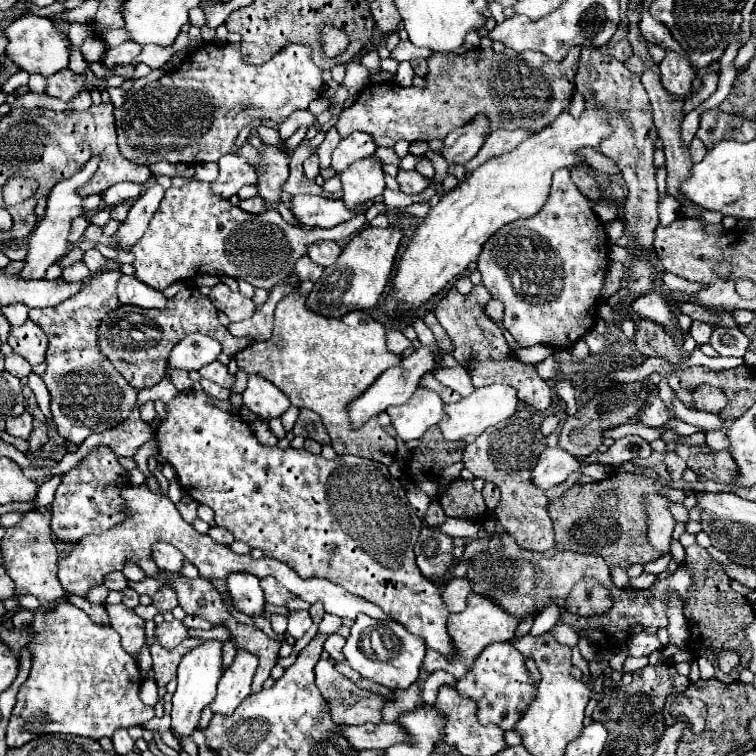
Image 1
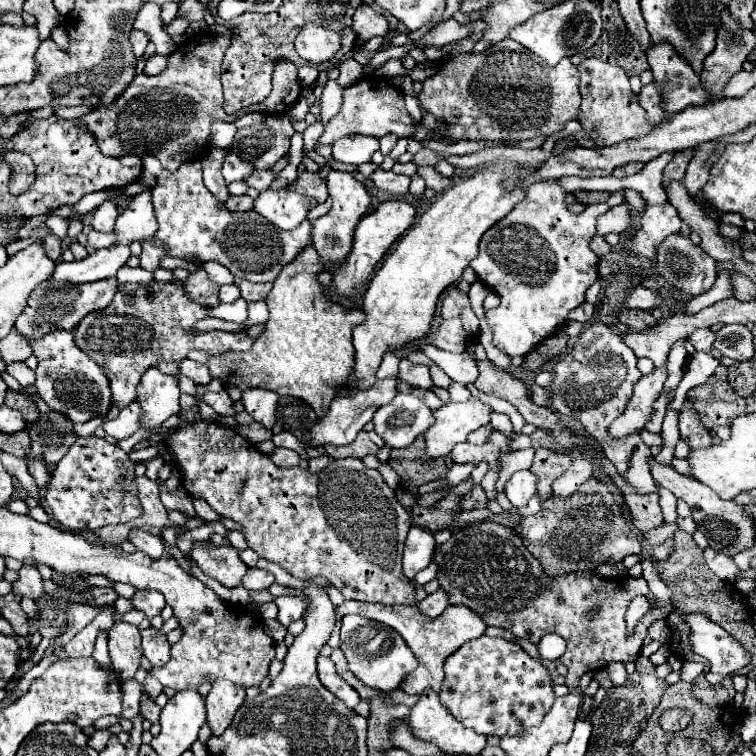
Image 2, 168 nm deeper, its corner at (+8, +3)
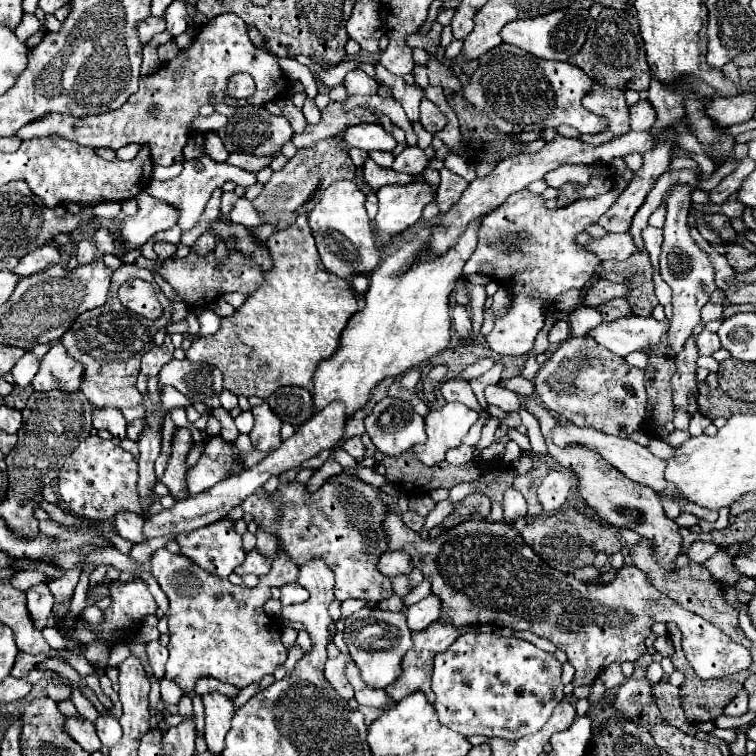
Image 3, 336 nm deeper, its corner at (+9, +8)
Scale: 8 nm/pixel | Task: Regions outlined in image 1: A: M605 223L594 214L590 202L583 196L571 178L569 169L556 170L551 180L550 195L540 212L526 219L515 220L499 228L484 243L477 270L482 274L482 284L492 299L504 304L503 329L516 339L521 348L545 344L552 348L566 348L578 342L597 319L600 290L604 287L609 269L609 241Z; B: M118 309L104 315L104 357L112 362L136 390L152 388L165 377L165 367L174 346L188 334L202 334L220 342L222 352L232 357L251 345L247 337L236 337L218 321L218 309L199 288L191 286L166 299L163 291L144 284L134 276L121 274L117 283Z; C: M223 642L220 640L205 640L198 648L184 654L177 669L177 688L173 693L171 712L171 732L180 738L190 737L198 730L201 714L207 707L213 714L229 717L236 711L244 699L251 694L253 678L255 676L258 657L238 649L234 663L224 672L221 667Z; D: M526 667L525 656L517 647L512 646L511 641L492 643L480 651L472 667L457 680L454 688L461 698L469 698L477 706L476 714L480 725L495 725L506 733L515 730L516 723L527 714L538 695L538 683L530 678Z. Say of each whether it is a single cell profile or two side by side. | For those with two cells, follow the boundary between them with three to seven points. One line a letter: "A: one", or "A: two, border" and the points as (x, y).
A: one
B: two, border (167, 299), (161, 308), (147, 308), (130, 304), (120, 305)
C: two, border (223, 671), (217, 681), (216, 693), (209, 706)
D: one

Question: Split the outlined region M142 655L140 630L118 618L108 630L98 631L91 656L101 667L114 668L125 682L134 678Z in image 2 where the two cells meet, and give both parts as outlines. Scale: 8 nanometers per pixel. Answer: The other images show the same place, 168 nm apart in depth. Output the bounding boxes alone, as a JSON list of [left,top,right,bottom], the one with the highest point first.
[[107,618,143,681],[91,628,112,668]]

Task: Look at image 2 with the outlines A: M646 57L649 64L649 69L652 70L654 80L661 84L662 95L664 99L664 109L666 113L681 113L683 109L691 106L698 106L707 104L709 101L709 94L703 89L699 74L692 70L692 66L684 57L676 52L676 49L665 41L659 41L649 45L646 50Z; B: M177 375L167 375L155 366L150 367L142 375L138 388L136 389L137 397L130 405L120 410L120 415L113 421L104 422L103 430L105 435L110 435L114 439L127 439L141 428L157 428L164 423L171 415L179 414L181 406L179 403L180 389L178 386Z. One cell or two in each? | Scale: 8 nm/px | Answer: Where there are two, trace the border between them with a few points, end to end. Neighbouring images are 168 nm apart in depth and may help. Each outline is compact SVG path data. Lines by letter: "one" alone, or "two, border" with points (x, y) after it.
A: one
B: two, border (137, 400), (142, 411), (140, 418), (141, 427)

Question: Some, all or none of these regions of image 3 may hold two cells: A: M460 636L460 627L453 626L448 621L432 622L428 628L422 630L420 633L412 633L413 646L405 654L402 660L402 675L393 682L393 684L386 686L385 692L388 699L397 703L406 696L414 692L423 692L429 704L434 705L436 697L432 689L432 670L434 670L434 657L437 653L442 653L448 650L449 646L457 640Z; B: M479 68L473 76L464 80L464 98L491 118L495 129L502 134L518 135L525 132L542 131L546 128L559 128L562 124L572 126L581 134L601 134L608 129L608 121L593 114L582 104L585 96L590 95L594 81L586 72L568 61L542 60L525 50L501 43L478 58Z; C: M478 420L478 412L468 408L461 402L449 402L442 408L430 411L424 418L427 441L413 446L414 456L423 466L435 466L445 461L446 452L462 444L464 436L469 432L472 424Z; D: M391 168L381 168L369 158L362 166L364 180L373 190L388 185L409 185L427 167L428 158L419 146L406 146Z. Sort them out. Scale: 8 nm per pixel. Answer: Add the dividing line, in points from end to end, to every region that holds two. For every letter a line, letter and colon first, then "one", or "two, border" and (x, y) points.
A: one
B: one
C: one
D: two, border (391, 168), (410, 173), (414, 176)

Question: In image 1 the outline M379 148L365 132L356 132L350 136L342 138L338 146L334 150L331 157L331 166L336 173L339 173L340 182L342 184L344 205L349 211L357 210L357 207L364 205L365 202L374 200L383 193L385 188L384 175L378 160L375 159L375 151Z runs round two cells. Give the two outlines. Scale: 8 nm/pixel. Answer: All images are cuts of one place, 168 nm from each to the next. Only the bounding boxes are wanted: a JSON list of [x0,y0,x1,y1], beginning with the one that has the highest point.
[[331,132,379,173],[339,157,385,211]]

